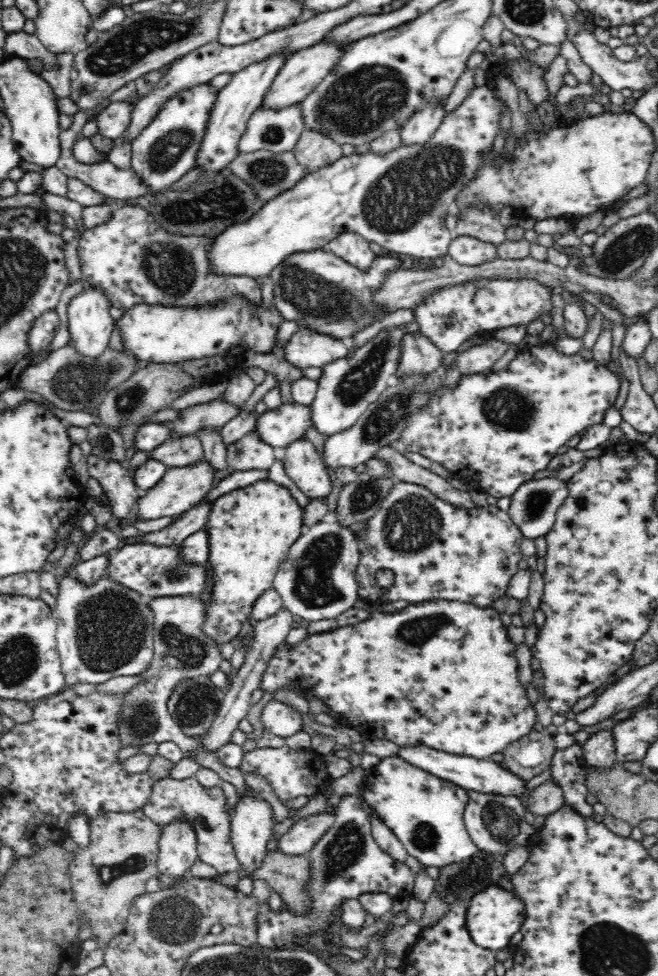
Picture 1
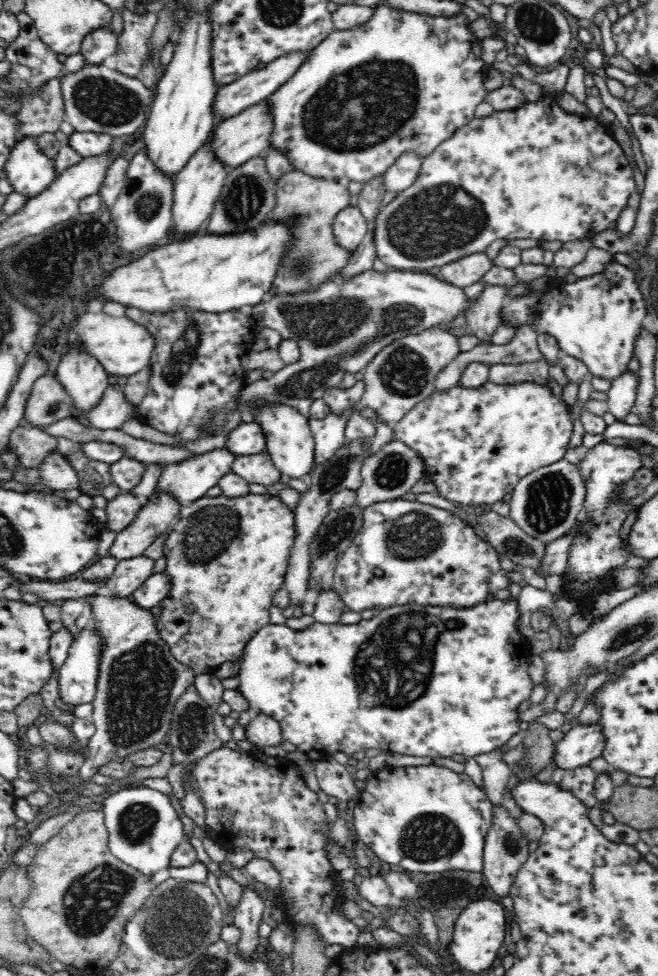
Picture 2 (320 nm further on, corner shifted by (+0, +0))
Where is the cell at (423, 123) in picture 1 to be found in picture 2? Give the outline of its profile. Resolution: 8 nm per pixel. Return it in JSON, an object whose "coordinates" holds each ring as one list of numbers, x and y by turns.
{"coordinates":[[409,152,400,155,382,176,384,194,389,192,398,194,412,186,412,182,416,180,420,172,420,164,422,164,422,159,416,153]]}

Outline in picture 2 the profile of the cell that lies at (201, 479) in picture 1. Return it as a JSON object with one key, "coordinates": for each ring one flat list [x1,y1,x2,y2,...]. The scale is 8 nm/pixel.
{"coordinates":[[170,494,150,496,149,504,138,511,132,524,116,535,109,555,118,561,142,556,156,538,173,526,180,508,180,503]]}

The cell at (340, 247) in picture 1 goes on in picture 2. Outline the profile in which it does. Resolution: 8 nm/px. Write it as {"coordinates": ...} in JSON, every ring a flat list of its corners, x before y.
{"coordinates":[[350,205,336,216,333,232,342,249,356,251,368,234,368,219,358,206]]}

